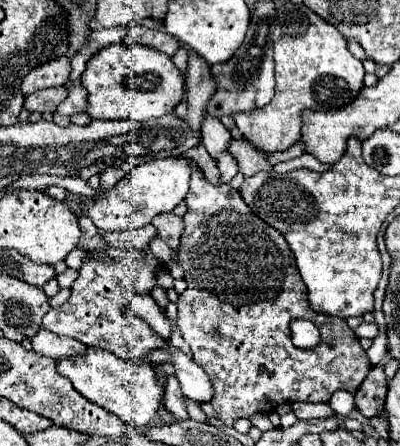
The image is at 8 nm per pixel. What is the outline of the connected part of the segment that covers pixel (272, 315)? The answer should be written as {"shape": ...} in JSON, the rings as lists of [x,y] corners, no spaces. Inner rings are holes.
{"shape":[[[191,163],[191,169],[191,189],[185,199],[189,211],[183,217],[185,229],[177,251],[177,259],[183,265],[187,281],[187,289],[177,301],[177,327],[181,329],[183,339],[191,345],[195,363],[213,379],[213,409],[217,419],[225,425],[233,425],[241,417],[249,419],[255,413],[271,413],[283,401],[325,403],[339,389],[355,393],[371,371],[371,363],[345,319],[311,311],[305,295],[305,283],[297,271],[285,237],[263,223],[247,203],[243,203],[239,191],[227,185],[213,187],[203,179],[201,171],[195,169],[195,163]],[[291,319],[315,323],[321,331],[319,343],[311,349],[295,349],[289,327]]]}

